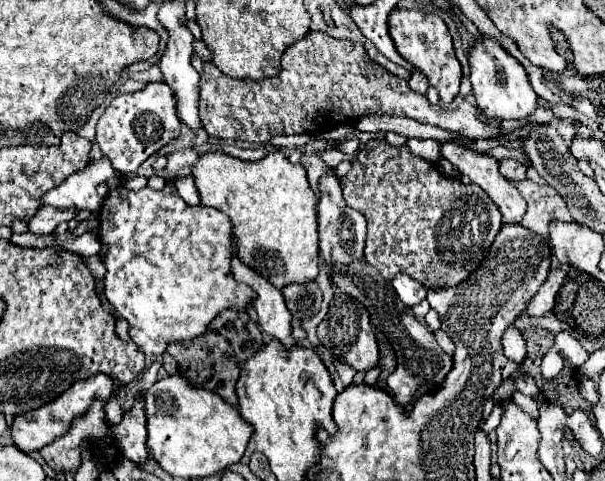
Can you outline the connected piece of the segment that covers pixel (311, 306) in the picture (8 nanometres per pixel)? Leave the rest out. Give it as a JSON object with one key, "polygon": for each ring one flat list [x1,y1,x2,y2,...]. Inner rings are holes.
{"polygon":[[306,282,306,284,288,284,284,290,284,300,290,310,290,314,298,320,308,320,320,310,322,302,322,292,316,282]]}

